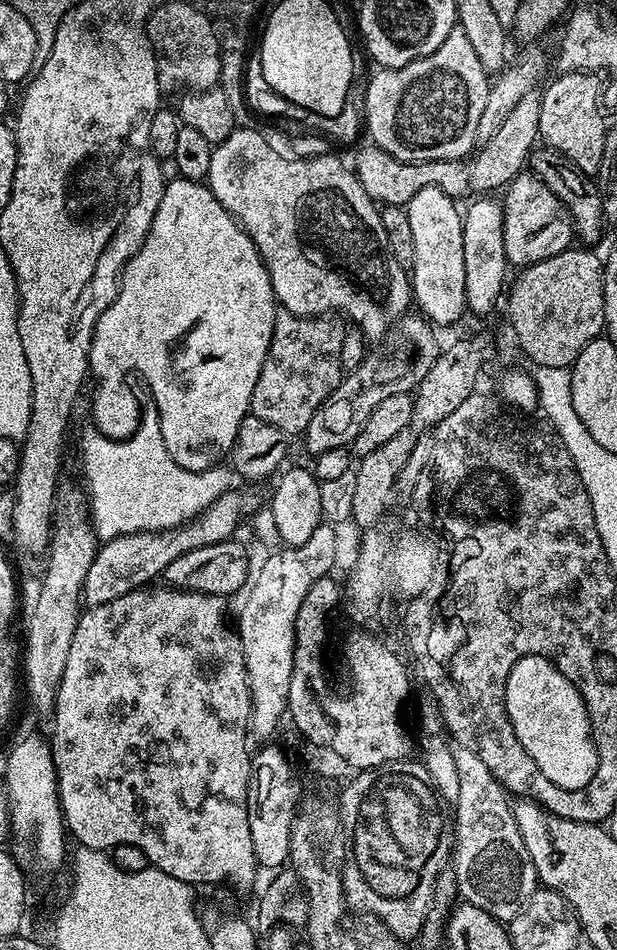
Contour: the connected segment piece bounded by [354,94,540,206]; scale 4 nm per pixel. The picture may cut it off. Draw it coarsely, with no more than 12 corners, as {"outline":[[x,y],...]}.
{"outline":[[540,96],[522,98],[471,158],[403,164],[367,146],[366,194],[407,206],[426,186],[496,194],[538,144]]}

